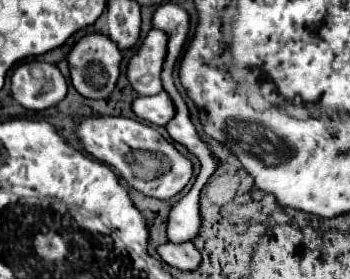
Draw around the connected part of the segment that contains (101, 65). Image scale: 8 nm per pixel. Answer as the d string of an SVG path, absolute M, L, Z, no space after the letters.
M90 33L90 35L82 37L80 41L76 41L72 51L68 53L72 85L84 97L92 97L92 99L108 97L118 81L118 75L120 75L120 61L122 61L122 53L116 47L116 43L112 43L112 39L108 35Z

